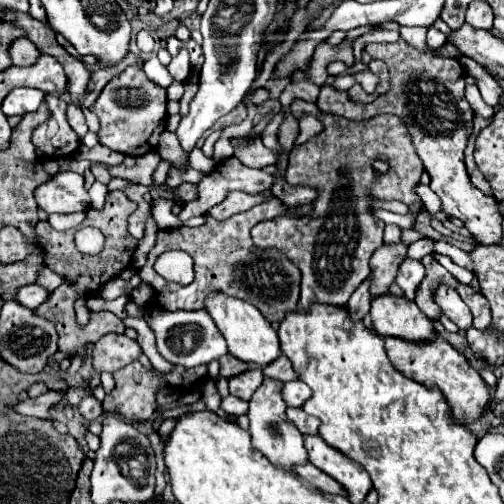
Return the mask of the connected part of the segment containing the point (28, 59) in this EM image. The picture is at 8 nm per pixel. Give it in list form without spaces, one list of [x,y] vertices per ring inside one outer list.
[[[16,38],[10,44],[8,54],[12,58],[12,64],[16,64],[16,66],[30,66],[40,56],[40,50],[36,50],[36,46],[32,46],[32,42],[28,38]]]

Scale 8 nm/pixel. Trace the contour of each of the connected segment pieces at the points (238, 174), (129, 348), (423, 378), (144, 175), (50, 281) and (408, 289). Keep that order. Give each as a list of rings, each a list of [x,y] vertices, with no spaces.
[[[228,158],[220,162],[206,178],[198,184],[198,198],[186,202],[178,214],[182,222],[206,214],[214,204],[222,202],[230,192],[242,190],[248,194],[258,194],[272,186],[274,178],[264,170],[254,170],[244,166],[238,158]]]
[[[106,334],[94,344],[92,362],[96,372],[114,372],[138,360],[140,354],[140,344],[126,334]]]
[[[436,334],[432,340],[426,340],[426,342],[410,342],[410,340],[404,340],[404,338],[388,336],[384,340],[384,346],[386,346],[386,354],[388,354],[390,362],[404,376],[408,376],[416,382],[422,382],[426,386],[436,386],[436,388],[442,390],[442,394],[446,396],[446,400],[452,408],[452,414],[458,422],[466,424],[468,420],[478,418],[484,412],[484,408],[488,406],[488,388],[486,388],[484,380],[468,364],[464,354],[460,354],[440,334]]]
[[[148,152],[140,158],[136,158],[136,164],[131,168],[126,167],[124,164],[111,166],[109,173],[112,177],[120,177],[122,179],[140,179],[140,183],[148,183],[154,185],[154,170],[160,164],[160,154],[158,152]]]
[[[46,266],[38,272],[38,278],[36,278],[36,284],[42,286],[44,290],[48,290],[48,292],[52,292],[56,286],[60,286],[60,282],[62,282],[62,278],[58,274],[50,272]]]
[[[406,258],[400,268],[398,268],[398,276],[396,276],[396,284],[402,288],[402,292],[406,294],[409,300],[414,300],[416,288],[420,286],[420,282],[424,280],[426,270],[422,266],[420,260],[412,260]]]

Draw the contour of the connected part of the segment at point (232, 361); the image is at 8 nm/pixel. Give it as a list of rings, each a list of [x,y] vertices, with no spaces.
[[[226,354],[224,358],[220,358],[220,374],[222,374],[224,378],[236,376],[236,374],[248,370],[248,368],[250,368],[250,366],[248,366],[246,362],[240,362],[240,360],[234,358],[232,354]]]

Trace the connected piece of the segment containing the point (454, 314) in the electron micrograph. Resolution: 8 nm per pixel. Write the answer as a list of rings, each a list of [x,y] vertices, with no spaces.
[[[440,286],[434,294],[438,306],[442,308],[444,316],[448,316],[460,330],[468,330],[472,326],[472,312],[468,310],[466,302],[456,294],[456,290],[448,286]]]

